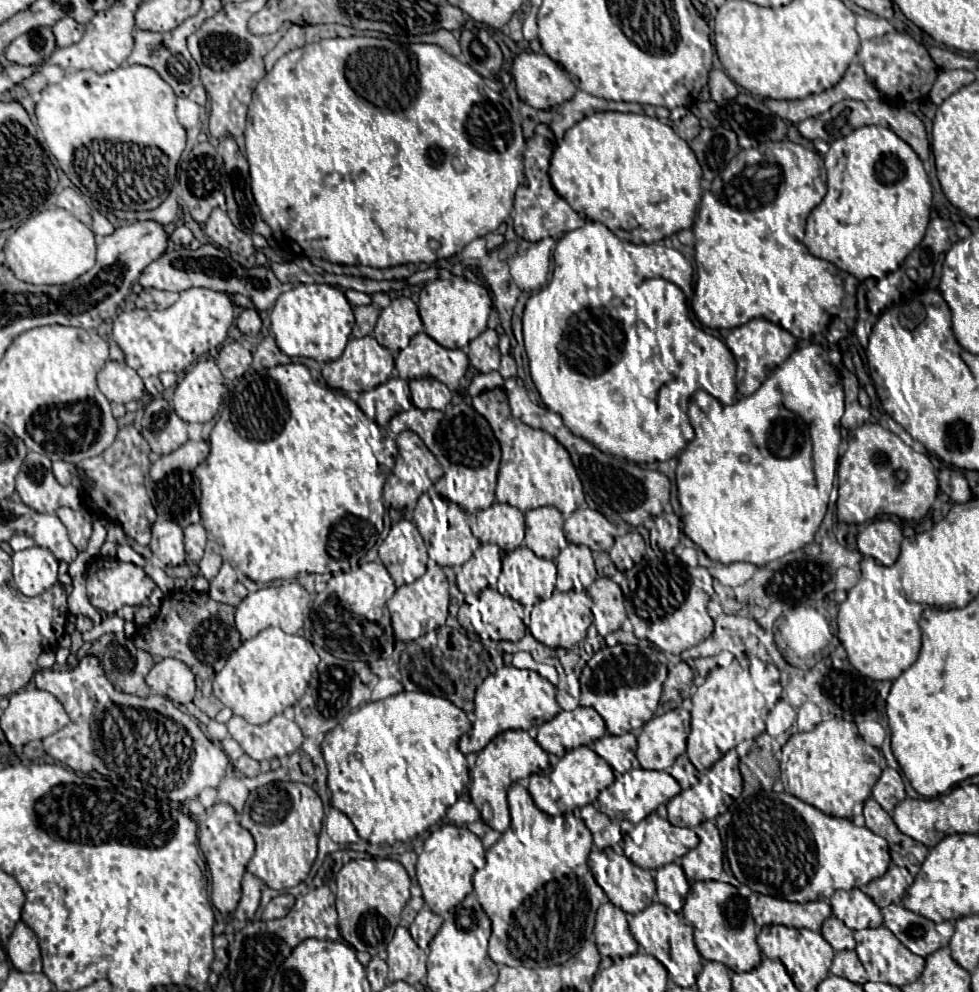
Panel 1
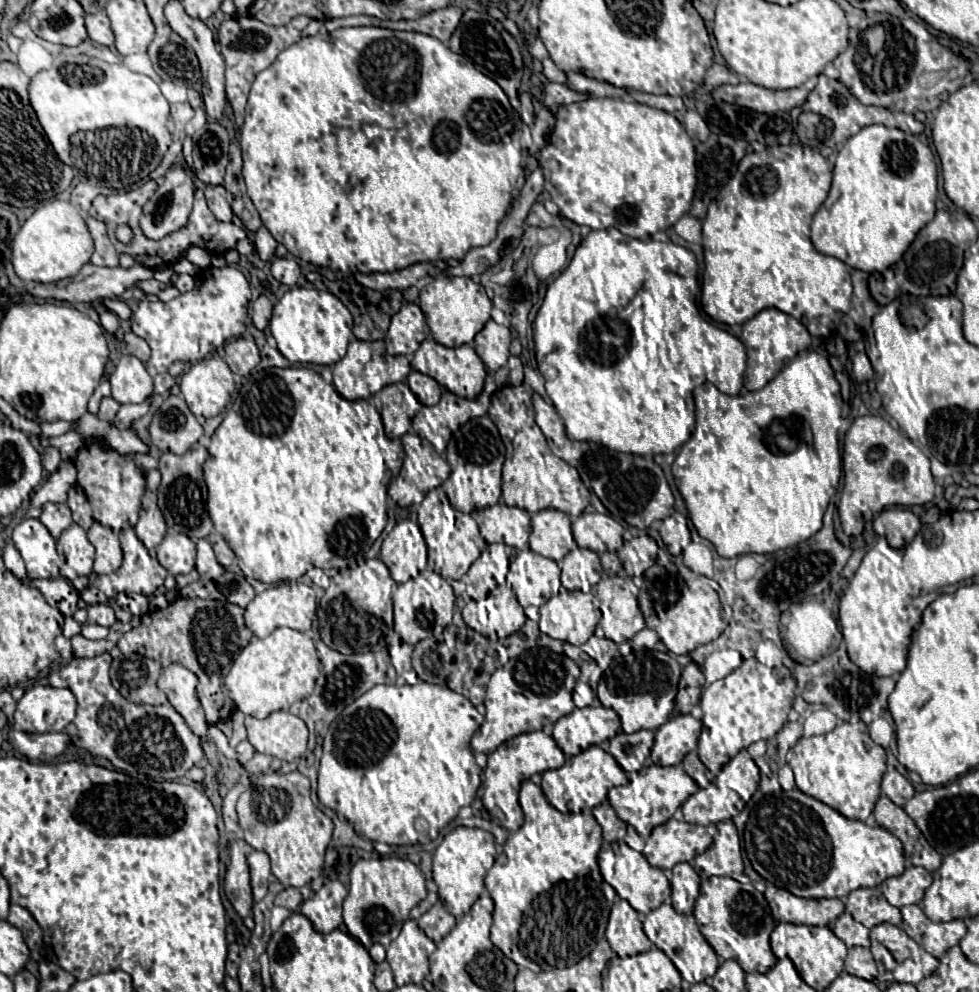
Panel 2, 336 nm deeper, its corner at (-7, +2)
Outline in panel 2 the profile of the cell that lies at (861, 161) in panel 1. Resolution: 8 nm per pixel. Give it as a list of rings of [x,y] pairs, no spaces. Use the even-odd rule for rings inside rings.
[[[888,126],[862,128],[836,156],[832,190],[812,220],[814,248],[856,270],[884,272],[902,258],[918,230],[932,222],[937,176],[932,150],[916,136]]]

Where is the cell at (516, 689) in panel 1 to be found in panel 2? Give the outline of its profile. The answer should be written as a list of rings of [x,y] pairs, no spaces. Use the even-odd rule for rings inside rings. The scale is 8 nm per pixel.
[[[534,648],[524,652],[522,658],[508,660],[506,666],[492,674],[486,686],[486,722],[472,736],[474,752],[488,754],[518,734],[542,730],[546,724],[554,724],[558,718],[570,714],[576,708],[572,702],[576,680],[578,666],[568,656],[548,648]]]

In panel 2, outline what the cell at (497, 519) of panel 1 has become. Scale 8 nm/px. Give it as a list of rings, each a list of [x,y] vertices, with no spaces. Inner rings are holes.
[[[496,504],[476,512],[476,520],[480,522],[480,534],[488,544],[504,542],[516,550],[528,548],[530,514],[526,510]]]

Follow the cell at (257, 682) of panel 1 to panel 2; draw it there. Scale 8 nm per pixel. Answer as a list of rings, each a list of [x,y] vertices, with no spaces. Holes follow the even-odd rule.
[[[276,628],[266,638],[252,638],[234,660],[226,676],[226,688],[240,712],[254,718],[268,718],[276,710],[288,710],[296,700],[312,694],[320,674],[320,660],[308,634],[292,628]]]

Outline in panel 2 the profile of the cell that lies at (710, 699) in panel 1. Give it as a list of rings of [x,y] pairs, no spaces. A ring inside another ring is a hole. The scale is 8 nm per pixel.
[[[724,648],[712,652],[702,666],[708,686],[704,686],[702,690],[700,706],[704,712],[702,716],[704,726],[697,750],[702,764],[712,774],[718,774],[722,766],[730,758],[734,758],[734,754],[738,754],[742,748],[748,748],[756,740],[772,738],[786,722],[786,716],[792,710],[792,702],[796,696],[796,684],[790,674],[770,670],[762,664],[756,664],[754,660],[754,664],[746,662],[746,676],[744,676],[744,672],[738,668],[740,664],[742,664],[742,656],[736,650]]]

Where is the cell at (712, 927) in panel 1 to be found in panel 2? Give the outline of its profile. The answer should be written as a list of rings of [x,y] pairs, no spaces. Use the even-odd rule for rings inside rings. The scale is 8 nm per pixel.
[[[710,876],[700,886],[694,916],[700,932],[720,958],[736,960],[744,972],[768,972],[776,964],[776,958],[770,950],[770,932],[774,930],[776,922],[764,896],[752,884]]]

